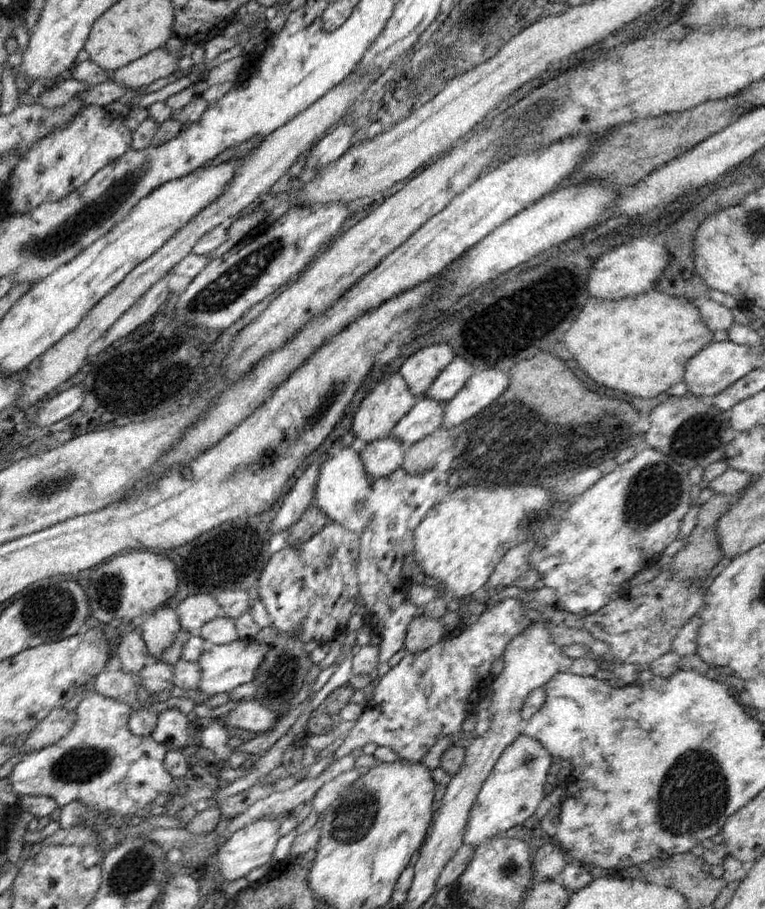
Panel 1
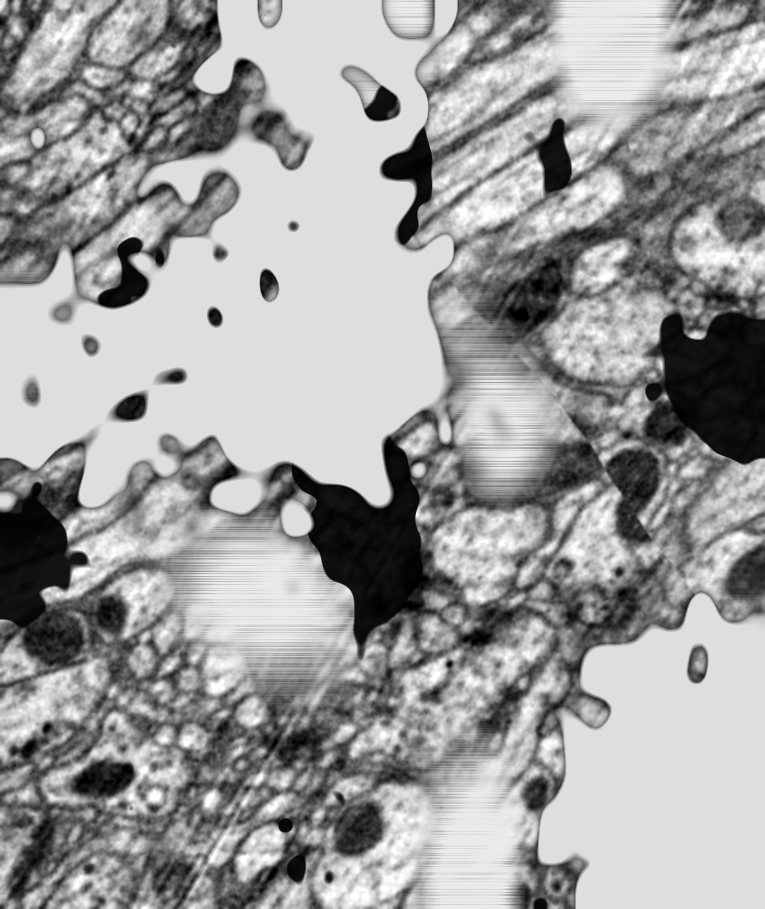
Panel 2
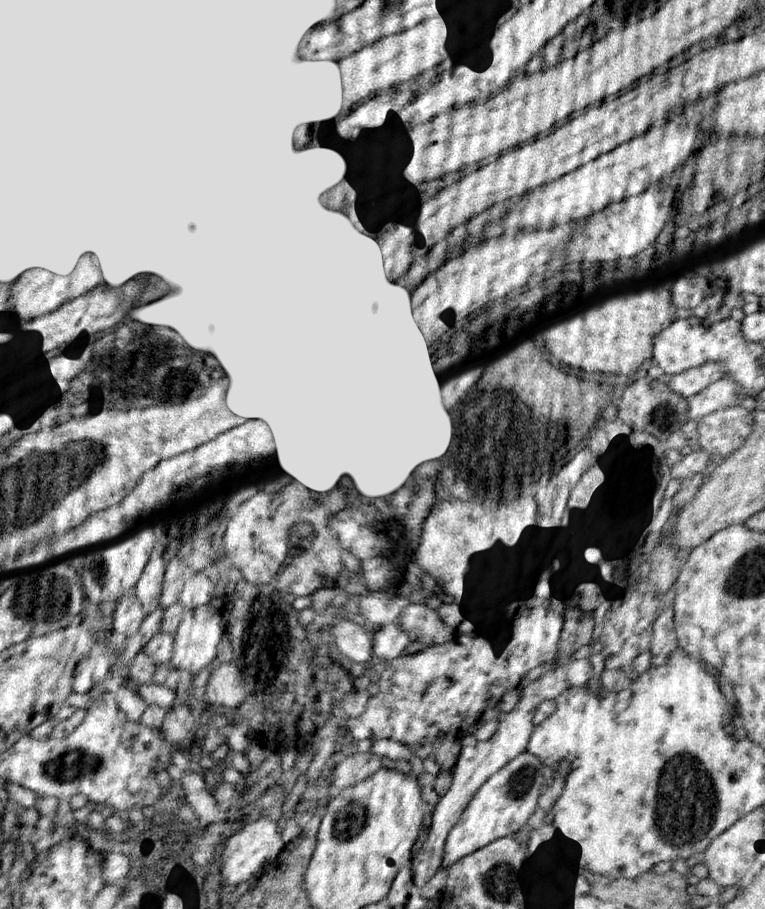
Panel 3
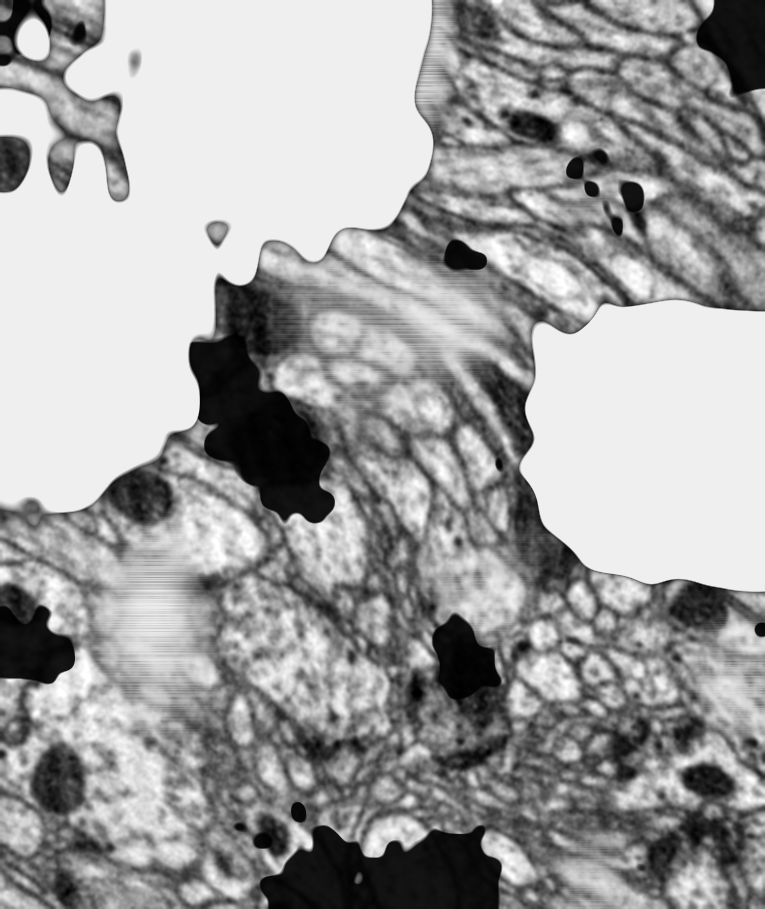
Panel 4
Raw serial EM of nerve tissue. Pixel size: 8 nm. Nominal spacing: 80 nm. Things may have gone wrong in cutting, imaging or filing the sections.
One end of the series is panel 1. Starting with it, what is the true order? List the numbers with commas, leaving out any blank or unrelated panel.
1, 2, 3, 4

